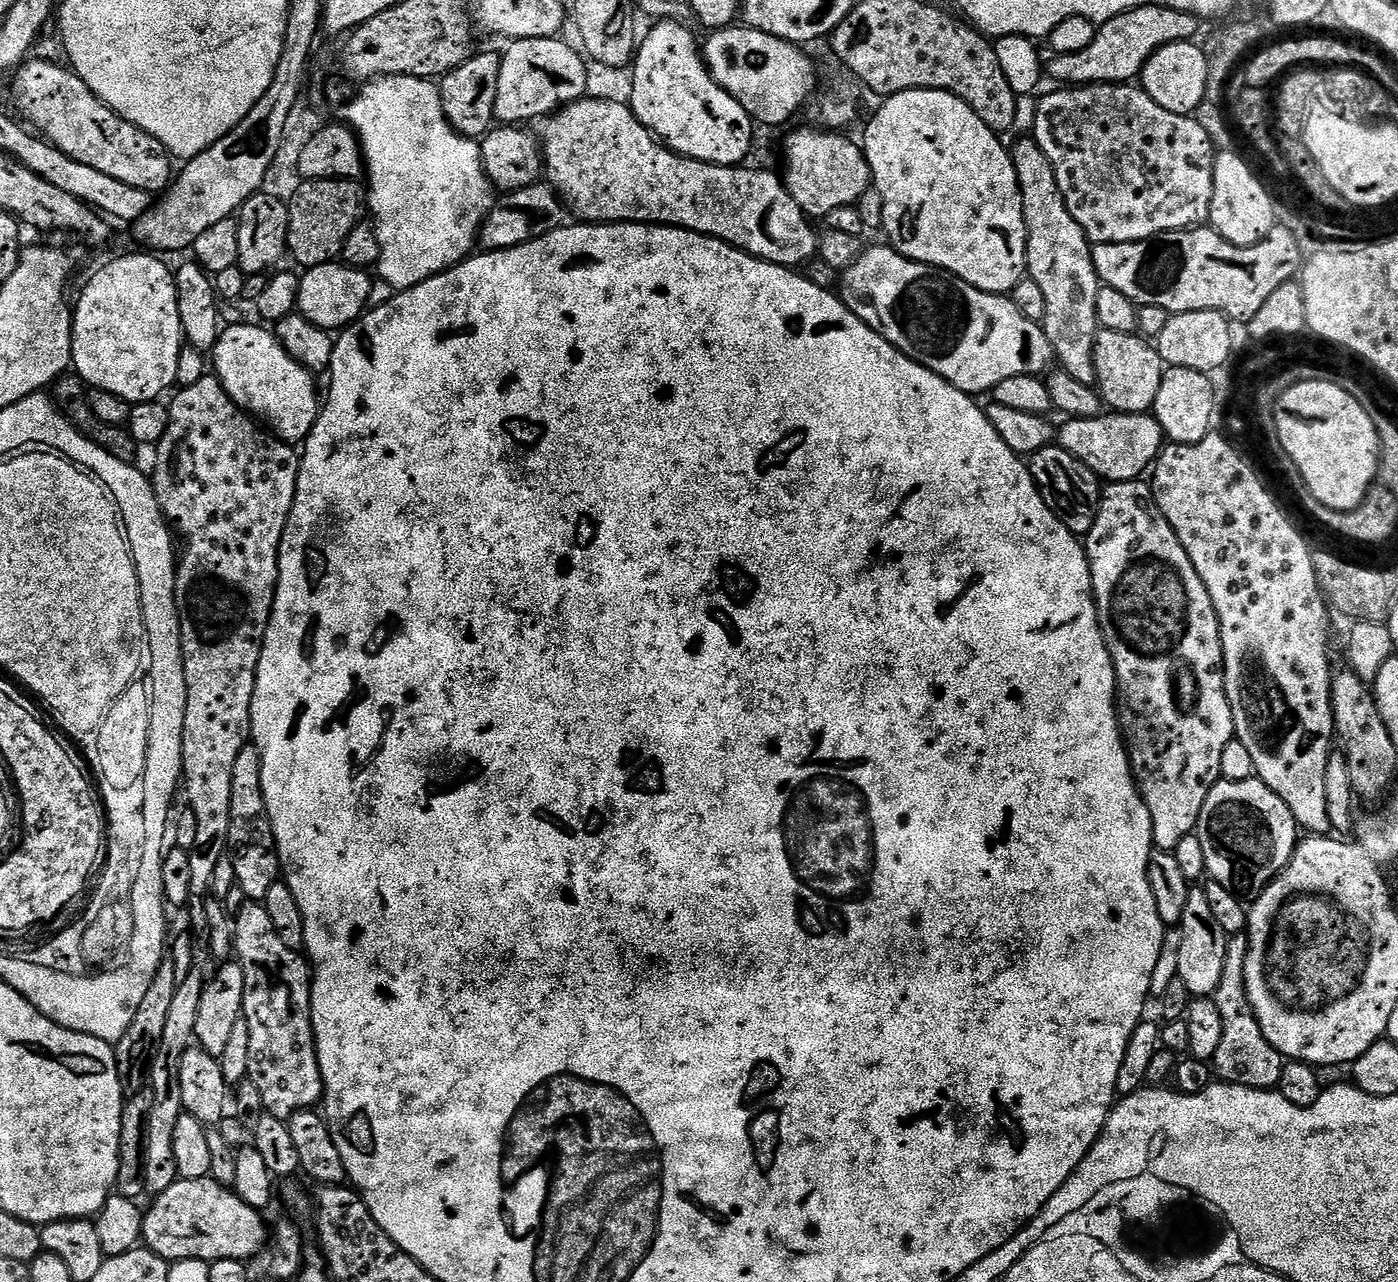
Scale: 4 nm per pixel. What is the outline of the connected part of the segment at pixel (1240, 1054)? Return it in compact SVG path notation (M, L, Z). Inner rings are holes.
M1239 959L1223 961L1220 984L1214 999L1221 1018L1221 1038L1212 1054L1210 1068L1221 1081L1230 1084L1245 1084L1251 1088L1275 1089L1280 1083L1282 1057L1262 1034L1260 1023L1248 1005L1248 995L1244 992L1244 970Z

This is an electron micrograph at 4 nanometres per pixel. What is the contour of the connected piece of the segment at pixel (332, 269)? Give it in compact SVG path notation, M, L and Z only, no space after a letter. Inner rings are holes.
M343 262L307 269L300 276L300 289L296 299L299 315L325 330L343 330L348 325L355 324L369 307L368 299L372 296L372 280L367 275L367 271L348 267Z

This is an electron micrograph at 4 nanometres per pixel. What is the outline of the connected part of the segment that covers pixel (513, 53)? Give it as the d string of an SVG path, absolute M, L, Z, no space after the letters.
M550 37L542 38L528 38L526 40L513 39L511 43L508 44L508 49L503 49L502 55L500 57L500 73L498 74L498 94L494 98L494 112L493 117L501 125L504 126L516 126L521 122L528 122L524 120L536 120L539 121L541 118L547 118L552 115L553 112L561 109L566 104L572 104L575 100L583 100L586 96L587 90L587 66L585 64L585 57L578 53L575 53L574 50L570 49L561 42L558 38L552 39Z

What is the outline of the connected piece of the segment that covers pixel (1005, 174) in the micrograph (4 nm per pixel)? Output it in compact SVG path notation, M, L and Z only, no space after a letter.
M919 88L918 90L906 90L887 97L884 104L872 116L868 129L864 132L862 147L864 157L868 159L868 165L872 171L872 184L882 194L882 206L884 207L883 234L888 235L887 243L902 253L906 258L918 261L919 264L932 264L935 268L943 268L946 272L952 272L958 278L962 278L970 286L974 286L983 292L1011 293L1014 286L1018 286L1020 280L1025 279L1026 265L1026 222L1022 210L1022 198L1018 186L1018 174L1014 170L1012 153L1006 147L999 135L974 114L974 110L962 98L958 98L949 92L939 92L933 88Z

